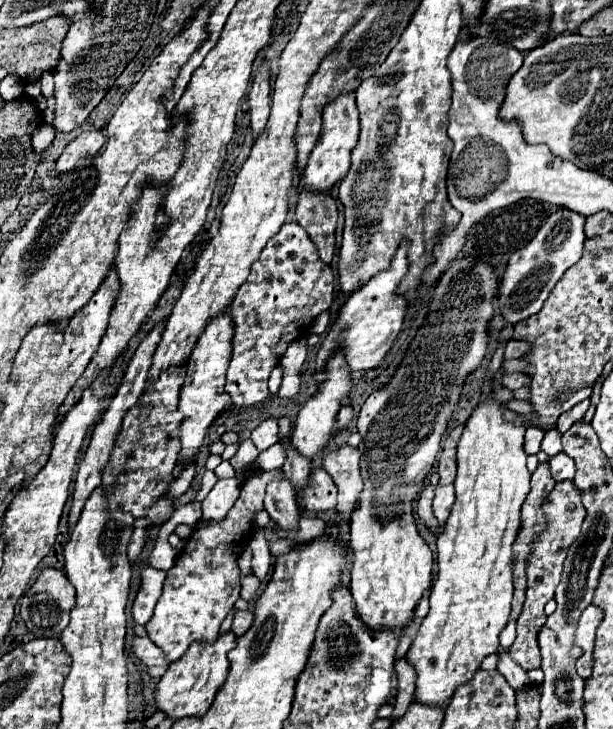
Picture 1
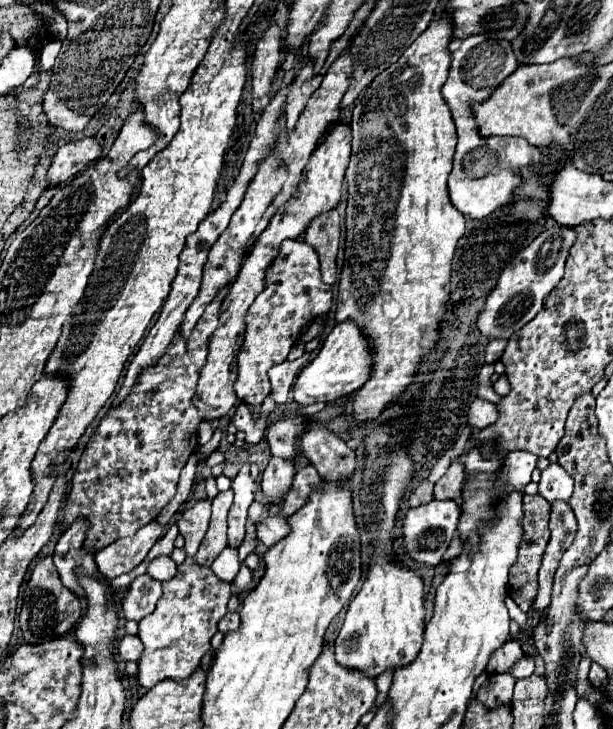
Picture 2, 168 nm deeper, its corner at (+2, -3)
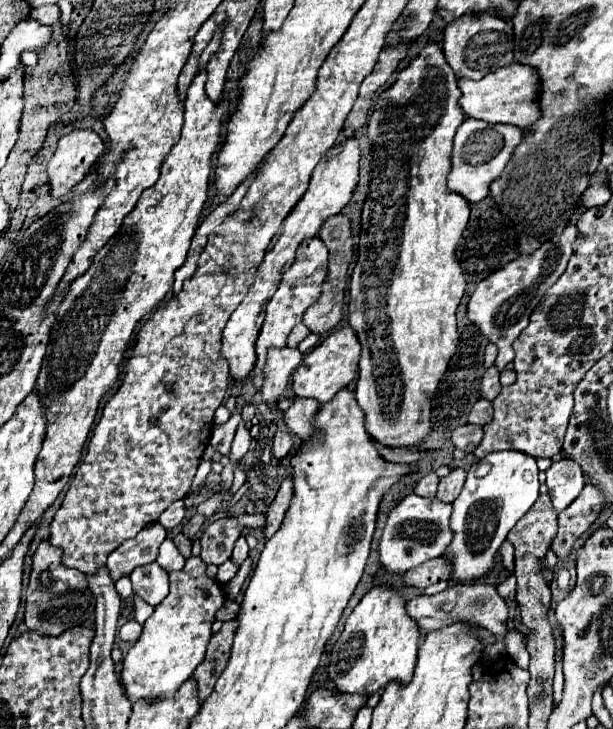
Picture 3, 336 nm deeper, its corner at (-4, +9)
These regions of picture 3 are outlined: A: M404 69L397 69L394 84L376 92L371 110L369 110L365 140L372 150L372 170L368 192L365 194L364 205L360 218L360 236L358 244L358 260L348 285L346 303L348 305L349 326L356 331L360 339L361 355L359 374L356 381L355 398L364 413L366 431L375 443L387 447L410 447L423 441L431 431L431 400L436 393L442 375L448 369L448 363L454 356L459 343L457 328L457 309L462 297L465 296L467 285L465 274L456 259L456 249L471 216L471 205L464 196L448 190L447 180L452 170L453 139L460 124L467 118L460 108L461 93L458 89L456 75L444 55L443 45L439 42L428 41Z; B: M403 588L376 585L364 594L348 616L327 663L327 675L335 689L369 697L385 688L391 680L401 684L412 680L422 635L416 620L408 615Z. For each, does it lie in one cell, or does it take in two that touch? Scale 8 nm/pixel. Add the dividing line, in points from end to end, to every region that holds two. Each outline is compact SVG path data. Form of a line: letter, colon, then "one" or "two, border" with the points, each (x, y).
A: one
B: one

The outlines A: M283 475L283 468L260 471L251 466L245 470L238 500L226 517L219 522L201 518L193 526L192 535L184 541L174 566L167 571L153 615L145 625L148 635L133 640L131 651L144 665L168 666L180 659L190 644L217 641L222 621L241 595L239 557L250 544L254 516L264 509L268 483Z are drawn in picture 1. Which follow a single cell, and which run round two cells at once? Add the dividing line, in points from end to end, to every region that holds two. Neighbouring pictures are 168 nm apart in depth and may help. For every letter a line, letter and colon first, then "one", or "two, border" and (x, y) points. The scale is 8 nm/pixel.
A: two, border (147, 635), (161, 649), (169, 663)

